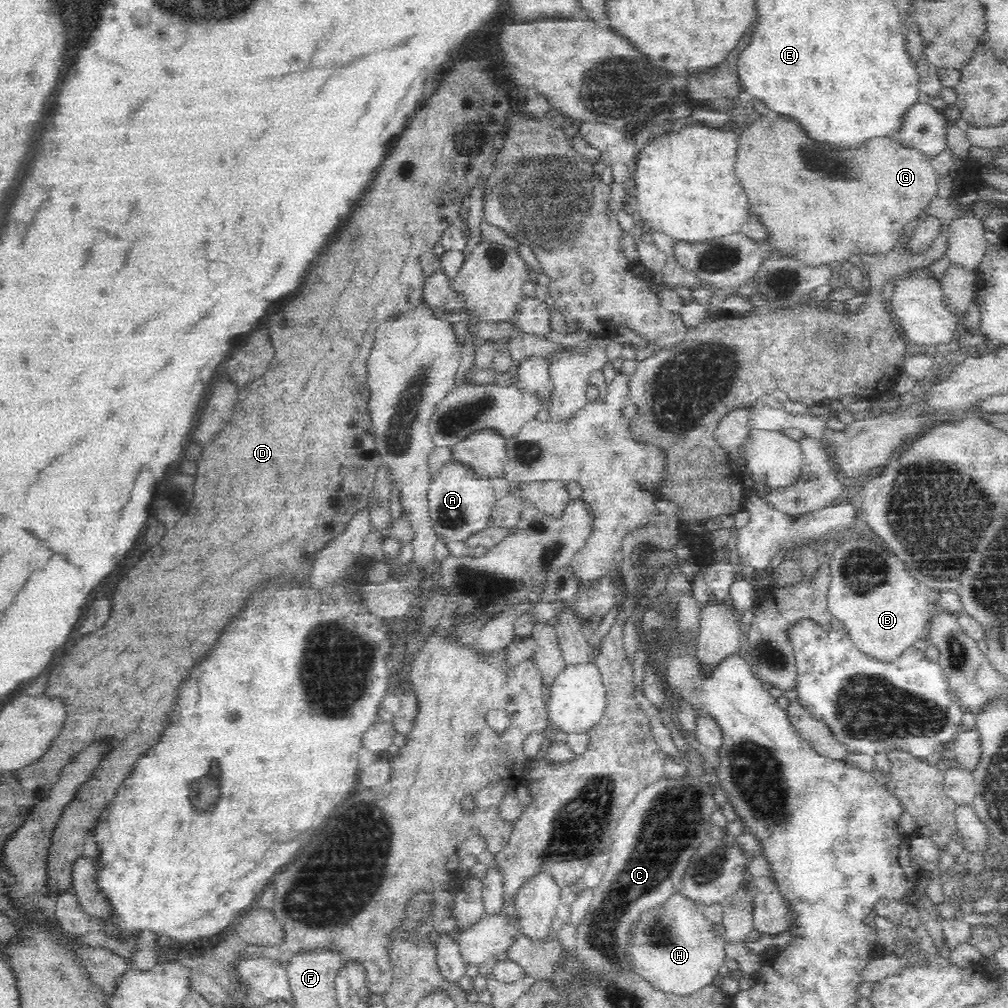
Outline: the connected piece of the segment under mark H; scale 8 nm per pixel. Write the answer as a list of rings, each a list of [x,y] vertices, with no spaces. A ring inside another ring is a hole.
[[[678,889],[666,900],[666,904],[647,911],[630,932],[627,954],[632,971],[643,977],[654,989],[664,990],[679,996],[689,996],[706,986],[713,984],[720,967],[726,962],[725,946],[728,944],[725,935],[718,937],[714,932],[714,923],[704,915],[703,906],[695,900],[678,892]]]

